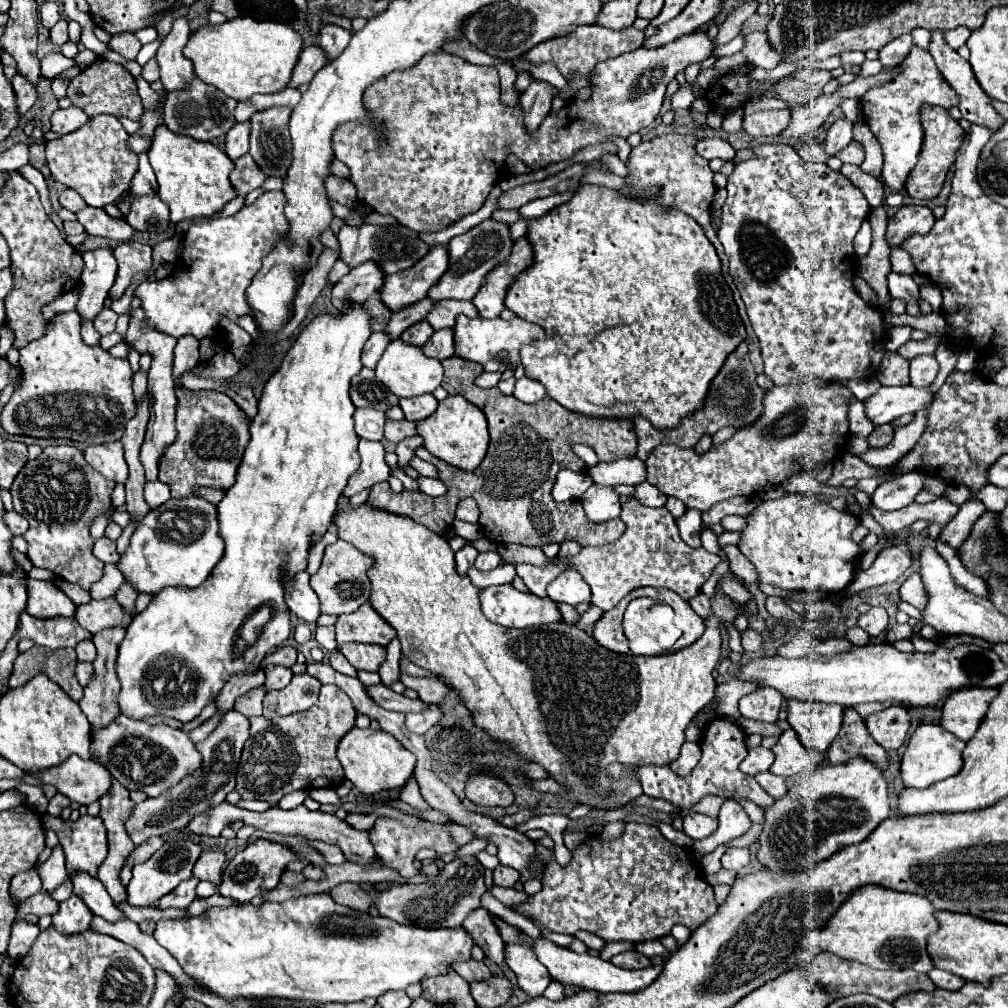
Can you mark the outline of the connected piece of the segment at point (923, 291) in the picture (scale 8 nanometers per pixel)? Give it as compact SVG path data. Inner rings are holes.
M929 284L920 287L920 298L931 305L933 312L937 312L942 307L942 293L936 285Z

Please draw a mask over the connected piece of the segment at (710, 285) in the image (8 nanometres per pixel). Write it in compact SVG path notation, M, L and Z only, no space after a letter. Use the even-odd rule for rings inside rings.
M580 185L578 191L576 191L576 195L574 195L568 203L564 203L564 205L560 205L560 207L548 211L546 215L542 215L542 217L538 217L538 219L530 219L530 223L528 223L528 239L530 239L530 243L532 243L532 247L534 247L534 265L532 265L528 271L524 271L524 273L518 275L518 279L510 285L508 295L506 295L506 299L504 299L504 305L506 305L510 311L514 311L518 317L522 317L522 319L526 319L526 321L532 321L532 323L540 325L540 327L546 331L546 341L542 341L542 343L530 343L530 345L524 345L524 347L520 349L520 357L522 357L522 365L524 365L524 369L526 369L526 377L530 377L530 379L534 379L534 381L540 381L540 383L546 387L546 395L550 395L550 397L552 397L554 401L558 401L562 407L566 407L566 409L570 409L570 411L574 411L574 413L586 415L586 417L596 417L596 419L634 419L634 417L644 417L644 419L648 419L656 429L660 429L660 427L672 429L672 427L680 425L680 421L686 417L688 411L692 413L692 411L704 407L704 397L708 397L708 389L710 389L712 377L716 377L716 373L722 369L722 365L724 365L724 361L728 359L728 355L746 339L746 327L744 327L744 323L742 323L742 319L740 319L740 315L738 315L738 307L736 307L736 303L734 303L734 299L732 299L730 287L728 287L728 285L724 283L724 279L720 277L720 259L718 259L718 255L716 255L716 249L714 249L714 245L708 241L708 237L704 235L702 227L700 227L692 217L688 217L688 215L682 213L682 211L666 213L666 211L664 211L660 205L656 205L654 201L648 201L648 203L630 201L628 197L624 197L624 195L620 197L618 191L612 191L612 189L608 189L608 187L600 187L600 185Z

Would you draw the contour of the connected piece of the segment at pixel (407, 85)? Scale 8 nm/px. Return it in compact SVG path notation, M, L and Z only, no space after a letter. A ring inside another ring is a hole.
M694 31L658 49L640 47L632 53L602 61L592 73L590 101L572 99L558 115L550 113L540 129L530 137L522 123L520 105L510 109L500 103L500 79L494 67L472 65L446 51L430 53L416 67L400 73L390 73L364 93L366 107L386 125L388 143L384 143L382 147L382 143L370 129L358 123L346 123L340 125L340 129L336 129L332 137L334 155L350 167L350 181L358 187L358 197L362 203L374 207L376 213L394 215L400 225L412 231L440 231L460 217L476 213L484 205L488 193L494 187L492 179L504 167L508 153L518 155L530 169L540 169L550 163L570 159L584 145L596 145L614 135L628 137L630 133L648 127L660 113L666 85L688 65L706 61L712 55L714 45L716 39L712 39L706 31Z

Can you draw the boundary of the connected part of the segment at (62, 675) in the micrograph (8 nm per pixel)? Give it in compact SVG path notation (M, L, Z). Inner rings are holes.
M34 645L26 653L20 653L14 661L14 671L10 677L10 687L20 687L38 673L44 673L54 683L58 683L74 701L80 701L82 687L74 675L76 667L76 651L74 649L42 649Z

